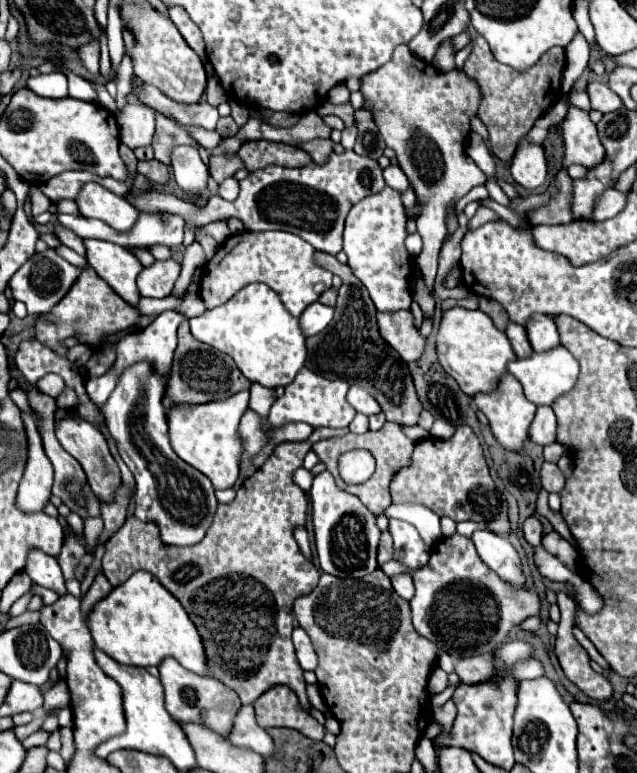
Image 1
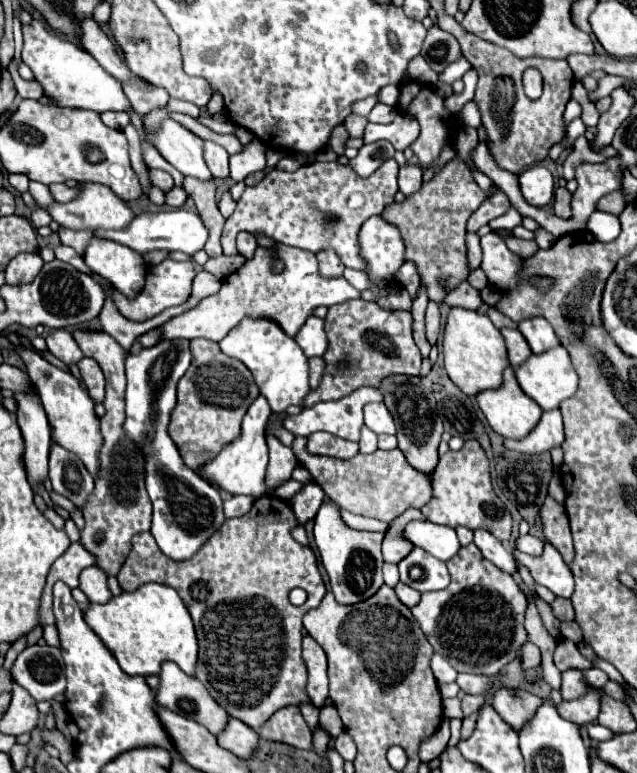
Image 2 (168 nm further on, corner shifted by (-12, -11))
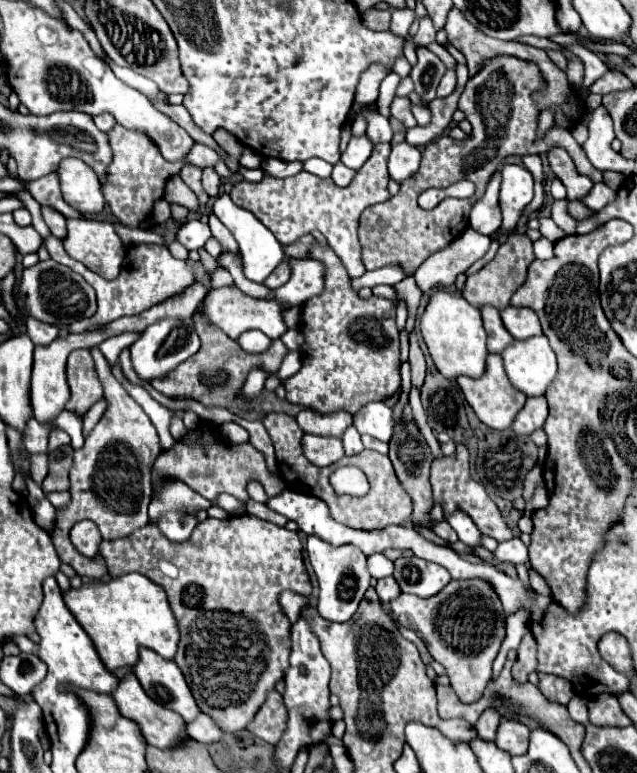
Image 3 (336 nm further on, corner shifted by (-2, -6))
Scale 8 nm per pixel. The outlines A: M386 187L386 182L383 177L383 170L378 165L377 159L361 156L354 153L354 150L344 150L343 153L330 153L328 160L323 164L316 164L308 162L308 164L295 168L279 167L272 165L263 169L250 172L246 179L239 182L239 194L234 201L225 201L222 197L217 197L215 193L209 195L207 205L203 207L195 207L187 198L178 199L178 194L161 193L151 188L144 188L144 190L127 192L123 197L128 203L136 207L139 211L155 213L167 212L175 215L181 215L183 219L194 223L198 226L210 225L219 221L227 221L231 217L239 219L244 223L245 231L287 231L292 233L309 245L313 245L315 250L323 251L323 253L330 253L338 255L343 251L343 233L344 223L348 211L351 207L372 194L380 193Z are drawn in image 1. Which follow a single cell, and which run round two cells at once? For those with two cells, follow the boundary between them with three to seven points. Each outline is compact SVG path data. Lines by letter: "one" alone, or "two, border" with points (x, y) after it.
A: one

